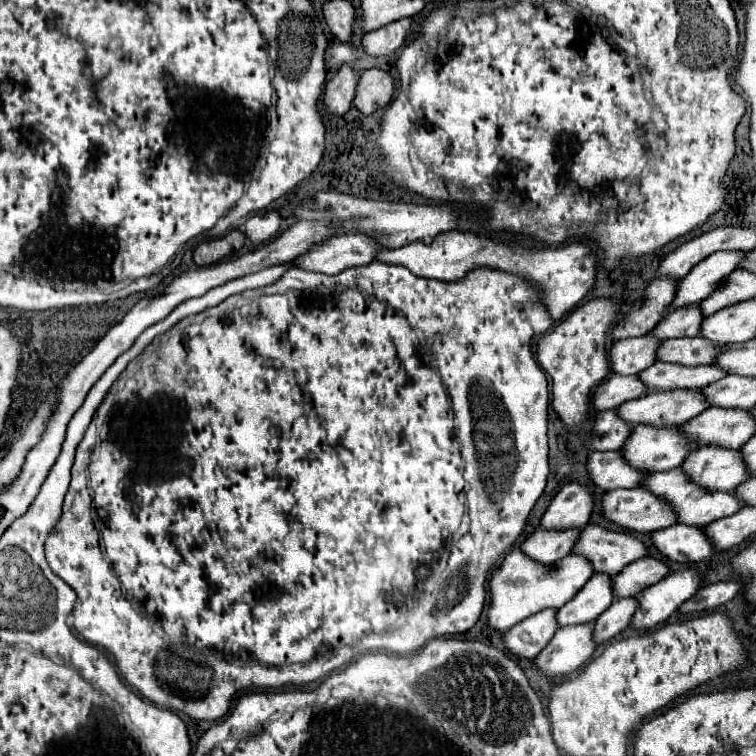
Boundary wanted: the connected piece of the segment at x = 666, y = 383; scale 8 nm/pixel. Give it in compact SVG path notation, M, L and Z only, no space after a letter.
M653 363L637 377L651 391L673 391L673 389L699 389L707 387L707 383L719 381L725 371L719 367L703 365L703 367L679 367L673 363Z

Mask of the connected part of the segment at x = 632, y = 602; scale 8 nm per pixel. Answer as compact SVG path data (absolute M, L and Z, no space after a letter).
M613 599L611 607L603 611L593 623L593 641L595 645L611 641L623 629L627 629L631 615L635 613L637 599Z

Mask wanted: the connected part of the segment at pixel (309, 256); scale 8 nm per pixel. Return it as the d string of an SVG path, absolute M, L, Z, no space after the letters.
M345 233L345 235L335 235L325 243L317 243L291 263L305 271L337 275L347 267L359 267L375 261L375 255L381 249L383 247L369 235Z

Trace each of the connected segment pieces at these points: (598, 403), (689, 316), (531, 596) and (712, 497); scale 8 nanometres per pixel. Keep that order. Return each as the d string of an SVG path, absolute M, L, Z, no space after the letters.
M611 375L605 379L593 393L593 405L597 411L607 411L607 409L617 409L621 403L629 399L637 399L643 393L643 385L631 375Z
M697 305L673 309L659 321L659 325L655 325L649 331L649 335L659 341L673 339L673 337L695 337L699 335L701 321L703 321L703 315Z
M513 547L491 575L491 605L487 611L487 625L493 631L505 633L519 621L543 609L559 609L575 597L575 593L591 579L591 575L591 567L587 567L587 563L575 555L567 555L567 559L561 559L555 563L555 567L539 567L537 563L531 563L531 559L527 559L527 555L523 555L517 547Z
M679 467L671 469L671 471L663 471L663 473L655 473L655 475L647 475L647 479L643 479L639 483L639 487L651 491L653 495L657 495L659 499L663 499L665 503L671 505L671 509L675 511L675 521L681 525L691 525L691 527L705 527L707 523L721 519L723 515L733 515L735 511L739 511L739 503L735 503L735 499L731 499L731 493L715 493L715 491L703 491L701 487L695 487L693 483L687 483L687 479L683 479L683 475L679 475Z

